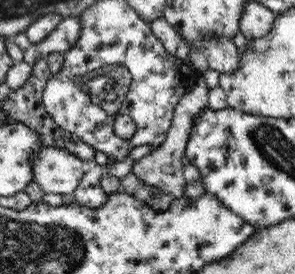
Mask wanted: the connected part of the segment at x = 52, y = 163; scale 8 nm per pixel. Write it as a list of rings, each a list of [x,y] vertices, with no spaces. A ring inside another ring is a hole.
[[[40,147],[32,153],[34,179],[44,193],[73,196],[85,174],[82,160],[62,148]]]

